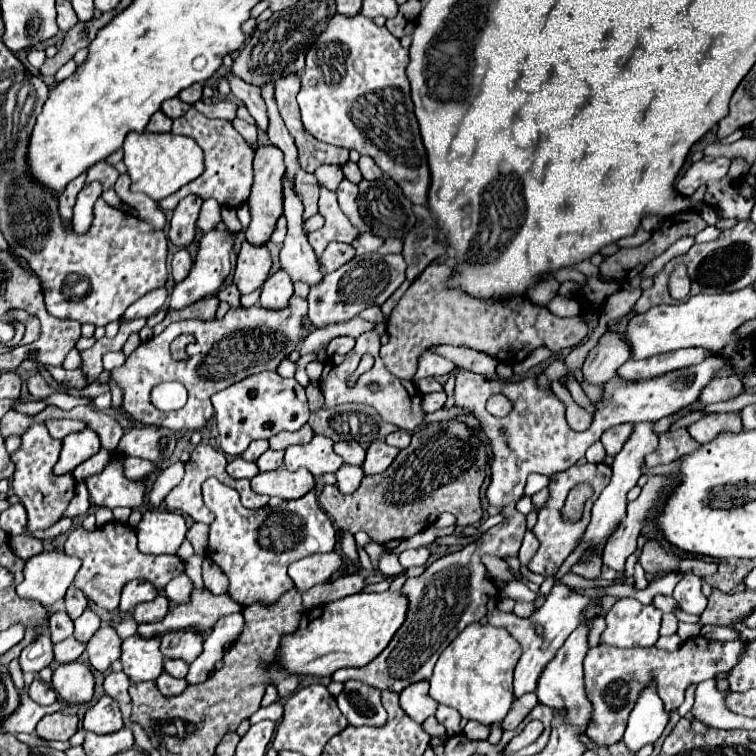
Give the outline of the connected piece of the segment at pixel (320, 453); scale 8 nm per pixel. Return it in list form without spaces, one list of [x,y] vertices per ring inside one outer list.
[[[317,434],[309,444],[289,446],[285,450],[285,468],[291,472],[303,466],[313,476],[321,476],[327,472],[337,472],[341,464],[341,456],[333,452],[333,440],[321,434]]]

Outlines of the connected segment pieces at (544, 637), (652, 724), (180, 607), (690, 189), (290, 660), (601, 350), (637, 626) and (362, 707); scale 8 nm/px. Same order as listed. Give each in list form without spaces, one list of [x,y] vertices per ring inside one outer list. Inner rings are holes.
[[[555,584],[551,594],[547,596],[545,604],[531,616],[531,618],[519,618],[515,616],[513,612],[511,614],[505,614],[505,612],[499,612],[499,610],[493,610],[487,614],[487,620],[491,626],[497,626],[497,628],[505,628],[519,644],[521,644],[521,650],[523,650],[523,656],[515,668],[515,696],[523,696],[527,692],[535,692],[537,690],[537,680],[545,668],[545,664],[553,658],[553,654],[561,648],[561,644],[565,642],[565,638],[577,628],[577,624],[583,620],[583,610],[591,604],[591,598],[587,596],[581,596],[581,594],[575,594],[571,588],[563,586],[563,584]],[[535,624],[541,624],[545,628],[545,632],[541,636],[537,636],[535,632]]]
[[[645,688],[629,716],[629,724],[623,738],[627,750],[635,754],[645,744],[653,744],[663,734],[667,724],[669,714],[663,710],[655,688]]]
[[[193,588],[189,602],[175,604],[167,616],[161,622],[153,624],[139,624],[139,634],[143,638],[155,638],[163,636],[171,630],[185,630],[185,628],[201,628],[209,630],[215,626],[215,622],[233,612],[241,612],[243,606],[239,606],[229,594],[209,594],[205,588]]]
[[[703,158],[703,160],[699,160],[699,162],[695,162],[695,164],[689,166],[689,170],[677,180],[675,190],[681,196],[689,198],[689,196],[693,196],[697,192],[699,186],[707,186],[708,203],[704,203],[705,205],[715,208],[721,218],[745,220],[745,218],[749,218],[755,200],[741,196],[741,192],[739,192],[739,180],[737,180],[737,184],[733,184],[734,180],[727,176],[728,172],[729,158]]]
[[[395,590],[381,594],[361,592],[305,610],[299,630],[283,636],[277,662],[287,672],[301,676],[331,676],[339,668],[365,666],[387,648],[397,628],[405,622],[407,608],[405,594]]]
[[[605,332],[599,338],[597,346],[589,350],[583,362],[583,374],[591,384],[601,386],[613,378],[617,374],[617,368],[629,358],[629,342],[621,336],[621,332]]]
[[[621,598],[605,616],[607,630],[603,632],[603,644],[631,648],[653,646],[660,637],[661,610],[655,606],[643,606],[633,598]]]
[[[347,680],[343,684],[337,706],[351,726],[381,726],[387,720],[387,712],[381,704],[381,690],[361,680]]]

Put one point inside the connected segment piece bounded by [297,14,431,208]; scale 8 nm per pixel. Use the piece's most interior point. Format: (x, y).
(354, 93)

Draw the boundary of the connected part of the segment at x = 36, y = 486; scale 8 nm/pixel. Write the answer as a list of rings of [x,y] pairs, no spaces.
[[[31,424],[29,430],[21,436],[21,446],[11,454],[11,460],[15,462],[15,474],[11,478],[11,490],[23,500],[23,506],[27,508],[29,516],[29,532],[45,530],[53,526],[65,508],[69,506],[73,492],[75,492],[75,478],[73,474],[55,476],[53,466],[61,452],[61,440],[53,440],[45,428],[45,424]]]

